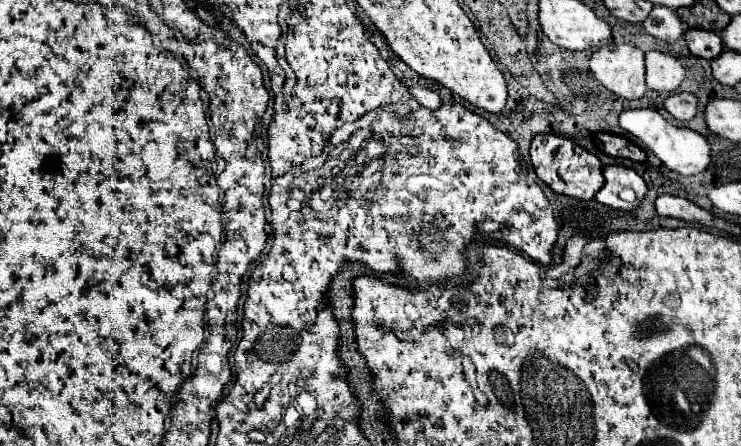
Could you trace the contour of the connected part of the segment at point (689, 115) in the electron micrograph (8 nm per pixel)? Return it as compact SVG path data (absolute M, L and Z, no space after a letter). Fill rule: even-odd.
M680 92L680 94L672 94L664 100L664 108L680 122L688 122L696 116L696 96L692 96L690 92Z

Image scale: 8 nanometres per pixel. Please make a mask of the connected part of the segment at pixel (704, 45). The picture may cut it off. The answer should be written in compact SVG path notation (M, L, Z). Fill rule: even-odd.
M688 28L684 32L684 40L688 44L688 50L698 58L712 60L724 50L722 40L716 32L704 32L700 28Z

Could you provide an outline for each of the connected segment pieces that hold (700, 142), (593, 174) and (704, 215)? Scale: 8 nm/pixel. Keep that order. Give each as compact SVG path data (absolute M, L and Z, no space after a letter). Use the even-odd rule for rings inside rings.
M624 110L620 114L620 128L626 130L628 134L632 134L634 138L638 138L648 150L654 152L654 156L672 172L682 174L682 176L694 176L700 174L708 168L710 164L710 144L708 140L684 126L676 126L672 122L668 122L666 118L662 118L656 110Z
M536 134L532 140L532 146L530 146L530 156L532 156L536 176L544 184L548 184L556 194L572 196L578 200L592 200L594 192L598 192L598 188L602 188L600 160L564 136Z
M660 194L654 202L656 212L660 216L670 216L670 218L678 218L678 220L686 220L686 222L694 222L700 226L712 226L712 214L702 210L700 206L692 204L686 198L678 198L678 196L668 196L668 194Z

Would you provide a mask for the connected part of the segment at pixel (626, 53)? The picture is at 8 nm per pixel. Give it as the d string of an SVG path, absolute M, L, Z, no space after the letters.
M604 44L590 56L592 76L610 92L636 100L646 92L644 52L630 44Z

